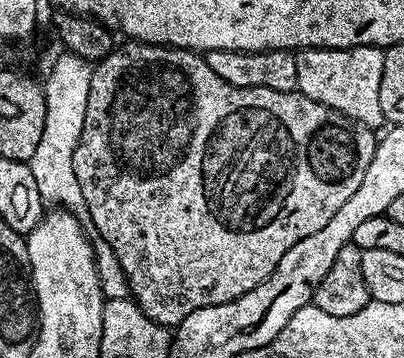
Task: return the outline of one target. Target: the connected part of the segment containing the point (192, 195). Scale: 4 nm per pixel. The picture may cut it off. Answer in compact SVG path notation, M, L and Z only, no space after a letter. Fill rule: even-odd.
M124 43L128 44L113 47L112 53L92 69L86 122L74 150L74 178L78 178L78 186L82 186L82 198L96 227L95 235L110 244L118 266L122 266L131 299L154 322L175 326L194 314L194 310L218 306L254 290L254 286L270 278L274 266L282 262L282 254L286 254L294 242L302 242L302 238L310 238L310 234L322 230L322 226L326 226L326 222L330 222L330 218L334 218L338 209L350 199L350 194L362 186L366 166L370 166L370 158L374 158L378 136L373 129L349 120L330 106L322 106L322 102L314 102L314 98L304 96L299 90L283 92L230 86L230 82L222 82L222 78L210 70L203 55L187 48Z

